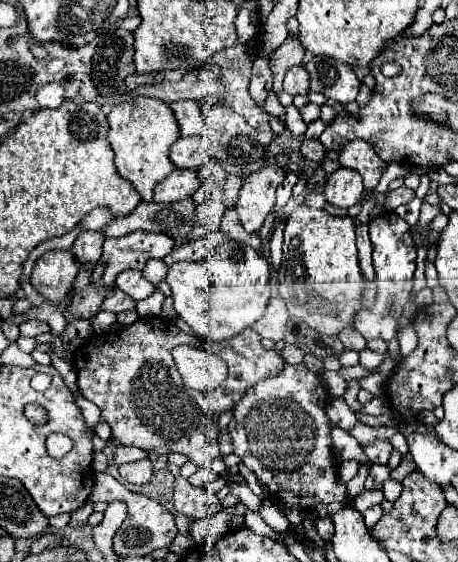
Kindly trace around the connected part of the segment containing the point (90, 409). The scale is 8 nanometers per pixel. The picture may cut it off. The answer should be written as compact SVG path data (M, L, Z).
M74 395L74 397L76 397L76 403L80 405L80 409L82 409L82 413L84 413L86 425L88 425L90 429L94 429L96 423L100 421L100 409L98 409L94 403L90 403L90 401L86 401L84 397L80 397L80 395Z

